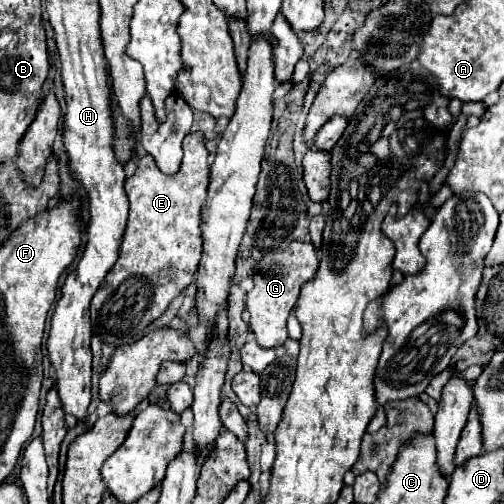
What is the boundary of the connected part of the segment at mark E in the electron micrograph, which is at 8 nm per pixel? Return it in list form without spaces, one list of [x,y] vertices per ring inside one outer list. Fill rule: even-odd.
[[[189,134],[189,136],[183,140],[183,152],[185,152],[183,164],[181,164],[181,170],[179,170],[177,174],[173,174],[173,176],[163,174],[163,172],[155,166],[155,160],[151,160],[149,154],[147,154],[147,156],[143,156],[143,158],[139,160],[139,166],[137,166],[135,174],[125,182],[125,194],[127,194],[127,198],[129,198],[129,220],[127,220],[127,228],[125,228],[123,242],[121,242],[121,248],[119,248],[119,260],[117,260],[115,266],[109,270],[107,278],[103,280],[103,284],[99,286],[99,290],[95,292],[93,302],[91,302],[91,332],[93,332],[93,336],[99,336],[103,344],[115,344],[115,346],[117,346],[117,344],[127,344],[131,338],[135,338],[139,332],[143,332],[155,318],[159,318],[159,316],[167,310],[169,302],[171,302],[185,286],[189,286],[189,284],[193,282],[193,274],[195,274],[195,270],[197,270],[197,266],[199,266],[201,244],[203,244],[203,242],[201,242],[201,210],[203,210],[203,202],[205,202],[205,198],[207,198],[207,186],[209,186],[209,166],[207,166],[207,156],[209,156],[209,152],[207,152],[207,148],[205,148],[205,144],[203,144],[203,136],[201,136],[201,134]]]

